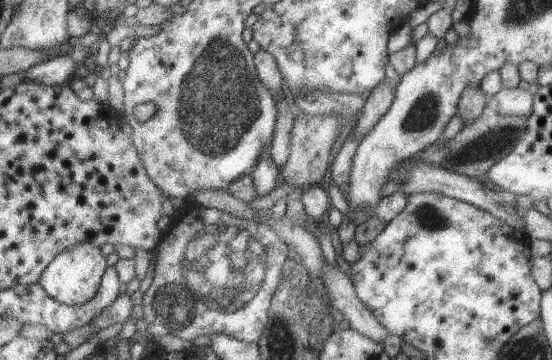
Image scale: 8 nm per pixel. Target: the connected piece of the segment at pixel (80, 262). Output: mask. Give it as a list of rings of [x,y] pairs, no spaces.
[[[81,244],[71,252],[63,252],[62,255],[57,256],[39,278],[38,284],[41,284],[47,290],[47,294],[58,302],[83,306],[98,296],[105,270],[107,270],[107,258],[101,252],[101,248],[95,244]]]

